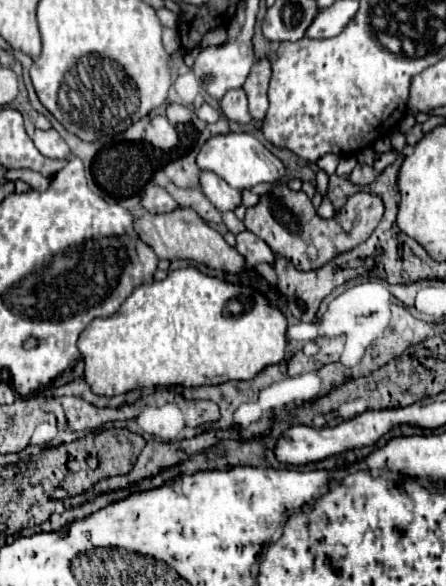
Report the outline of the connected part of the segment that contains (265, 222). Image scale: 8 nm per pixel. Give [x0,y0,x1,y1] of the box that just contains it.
[244,185,384,271]

